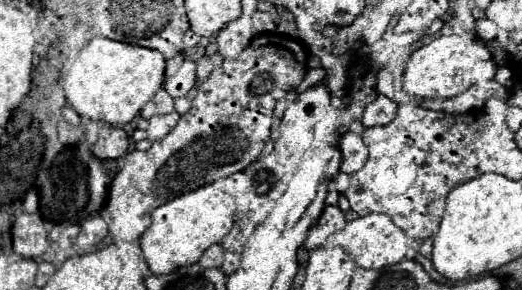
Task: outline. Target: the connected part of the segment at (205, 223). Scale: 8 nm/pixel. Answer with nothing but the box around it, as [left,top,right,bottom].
[140,184,237,274]

